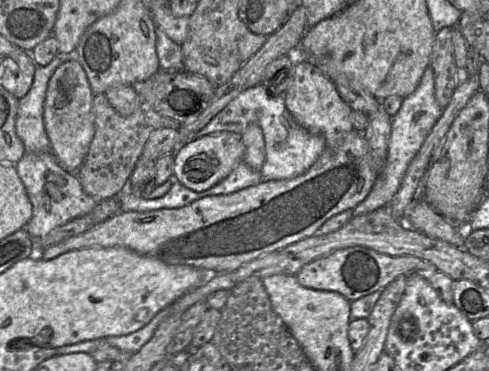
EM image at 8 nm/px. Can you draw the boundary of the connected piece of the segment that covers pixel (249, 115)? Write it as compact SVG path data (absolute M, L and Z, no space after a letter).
M263 84L248 88L231 100L195 137L222 131L242 134L253 123L261 127L264 136L265 161L260 170L263 181L292 179L305 173L326 148L322 135L312 134L297 123L286 108L284 96L269 95Z

